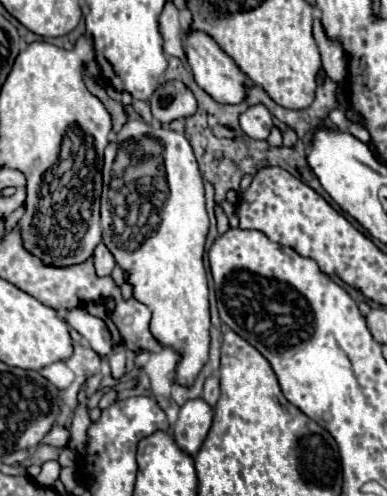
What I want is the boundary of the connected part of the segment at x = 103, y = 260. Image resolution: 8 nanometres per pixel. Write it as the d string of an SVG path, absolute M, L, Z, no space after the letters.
M100 242L100 244L96 246L96 250L94 250L94 266L96 266L98 276L108 276L108 274L112 272L114 264L116 264L116 262L114 262L114 256L112 256L110 250L106 248L106 244Z

